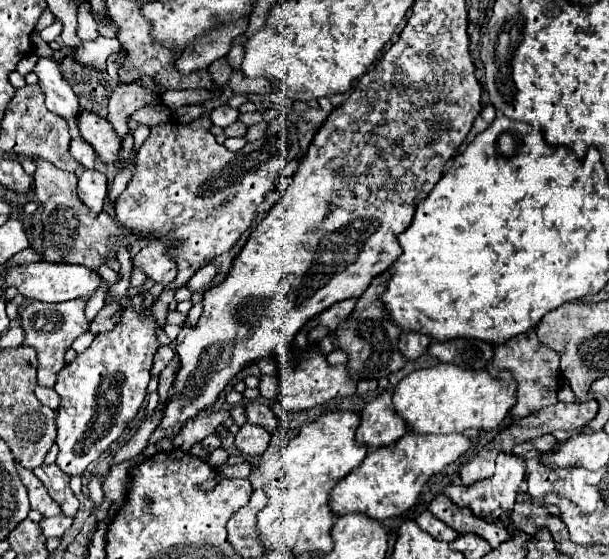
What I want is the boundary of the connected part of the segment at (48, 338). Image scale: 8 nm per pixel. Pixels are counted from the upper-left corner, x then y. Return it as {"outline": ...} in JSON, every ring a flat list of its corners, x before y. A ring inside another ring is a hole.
{"outline":[[69,300,61,304,43,304,33,302,25,310,21,310,21,326,25,330,25,344,35,348,39,358,37,368,37,384,39,386,55,386,57,374,63,368,63,356,71,348,71,344,85,332,89,332,89,320,85,316,87,300]]}

